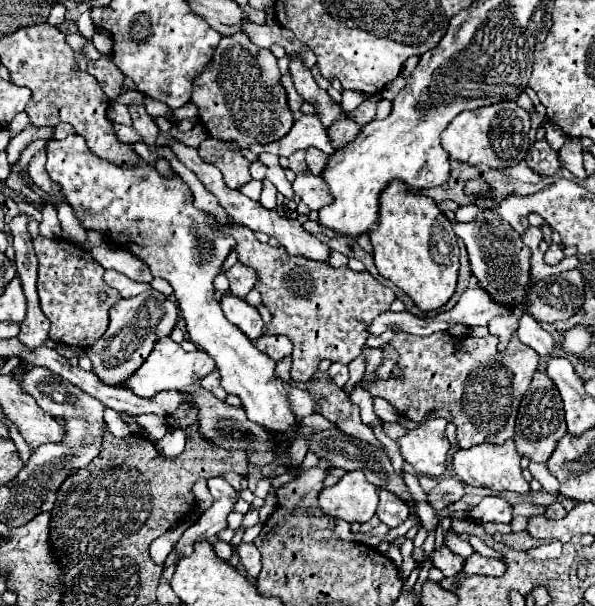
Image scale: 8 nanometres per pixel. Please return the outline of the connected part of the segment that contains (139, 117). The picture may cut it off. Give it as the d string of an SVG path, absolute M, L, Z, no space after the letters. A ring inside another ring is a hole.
M131 104L128 105L128 109L132 117L132 127L142 135L144 143L146 143L150 149L154 149L154 151L156 151L156 149L162 149L160 145L156 145L158 135L160 135L160 129L156 127L154 119L146 113L144 105Z

